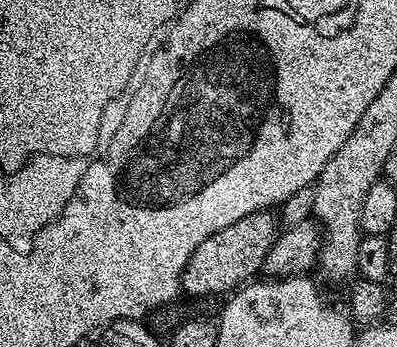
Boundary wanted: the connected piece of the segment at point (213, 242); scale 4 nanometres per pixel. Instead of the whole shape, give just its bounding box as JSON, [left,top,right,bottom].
[181,210,279,296]

